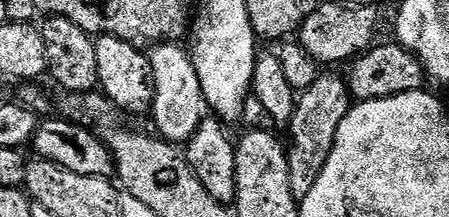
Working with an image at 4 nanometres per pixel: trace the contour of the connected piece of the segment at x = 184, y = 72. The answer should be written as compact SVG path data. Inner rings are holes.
M165 42L151 49L152 81L156 87L156 97L152 100L150 119L156 123L155 131L169 144L184 146L209 115L210 109L204 101L202 82L198 82L198 70L194 70L191 55L180 47L179 43Z

